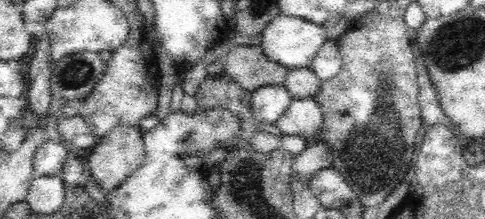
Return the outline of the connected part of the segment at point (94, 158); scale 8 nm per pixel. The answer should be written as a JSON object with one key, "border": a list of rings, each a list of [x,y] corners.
{"border":[[[122,124],[116,126],[106,136],[98,139],[92,148],[92,153],[86,159],[86,165],[90,173],[90,179],[98,184],[106,195],[120,187],[134,172],[139,169],[145,159],[143,147],[143,133],[139,124],[130,126]]]}

